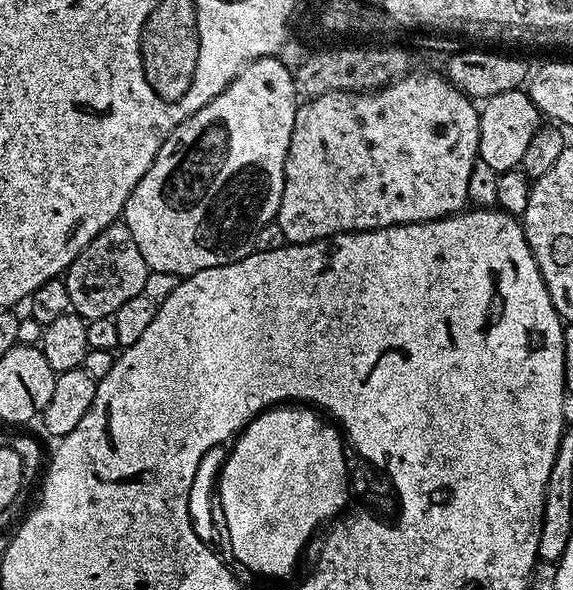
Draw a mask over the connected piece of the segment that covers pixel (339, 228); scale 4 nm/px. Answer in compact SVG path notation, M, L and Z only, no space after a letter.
M412 71L406 77L391 82L384 89L369 93L326 93L320 97L304 100L296 108L293 135L289 139L289 151L285 159L285 183L279 204L277 220L285 239L293 245L320 241L338 233L372 233L374 229L384 229L394 225L408 225L422 221L436 221L451 217L468 204L469 175L473 171L479 155L479 109L476 102L448 81L446 76L435 73Z

